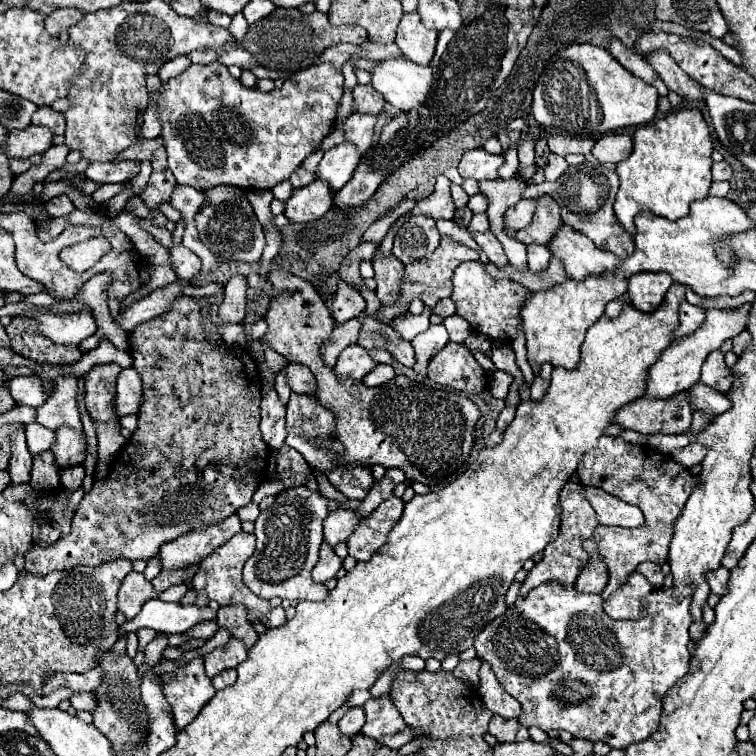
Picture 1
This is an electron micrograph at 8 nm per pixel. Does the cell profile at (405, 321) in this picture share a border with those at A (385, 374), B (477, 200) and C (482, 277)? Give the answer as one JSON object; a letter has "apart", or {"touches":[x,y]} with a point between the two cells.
{"A":"apart","B":"apart","C":"apart"}

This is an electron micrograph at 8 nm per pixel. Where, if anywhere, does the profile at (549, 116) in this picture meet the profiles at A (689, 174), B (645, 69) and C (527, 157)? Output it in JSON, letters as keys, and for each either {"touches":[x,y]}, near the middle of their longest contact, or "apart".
{"A":{"touches":[645,124]},"B":{"touches":[633,73]},"C":"apart"}

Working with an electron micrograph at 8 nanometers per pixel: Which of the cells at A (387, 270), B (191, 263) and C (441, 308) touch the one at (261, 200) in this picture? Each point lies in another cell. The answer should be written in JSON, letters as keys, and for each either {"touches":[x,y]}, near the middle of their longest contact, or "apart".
{"A":"apart","B":"apart","C":"apart"}

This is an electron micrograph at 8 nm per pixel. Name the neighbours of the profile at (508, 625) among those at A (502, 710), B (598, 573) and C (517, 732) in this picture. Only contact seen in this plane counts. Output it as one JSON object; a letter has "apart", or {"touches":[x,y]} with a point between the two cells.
{"A":{"touches":[504,688]},"B":{"touches":[586,593]},"C":{"touches":[521,723]}}

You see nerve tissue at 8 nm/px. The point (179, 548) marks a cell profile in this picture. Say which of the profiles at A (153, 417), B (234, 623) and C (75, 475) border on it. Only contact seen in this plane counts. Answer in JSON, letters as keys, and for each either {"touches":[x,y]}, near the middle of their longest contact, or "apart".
{"A":{"touches":[194,530]},"B":"apart","C":"apart"}

